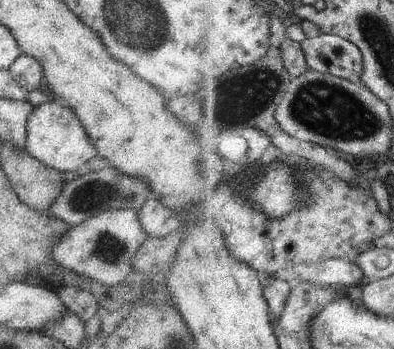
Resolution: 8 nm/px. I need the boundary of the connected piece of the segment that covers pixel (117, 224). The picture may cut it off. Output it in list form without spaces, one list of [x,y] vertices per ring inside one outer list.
[[[133,208],[106,210],[70,227],[63,240],[53,246],[52,260],[79,276],[93,278],[107,286],[117,286],[129,275],[133,275],[135,252],[147,239],[147,232],[139,222],[138,211]]]

